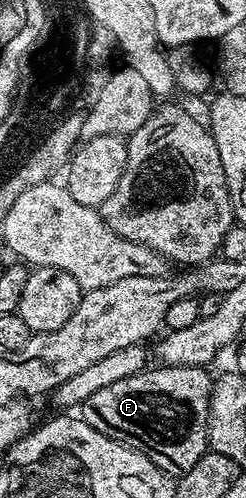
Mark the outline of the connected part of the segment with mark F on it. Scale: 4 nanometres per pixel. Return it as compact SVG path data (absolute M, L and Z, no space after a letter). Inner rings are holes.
M154 365L127 380L99 388L79 407L79 416L111 440L137 450L164 474L179 479L209 450L209 401L214 379L204 366Z

